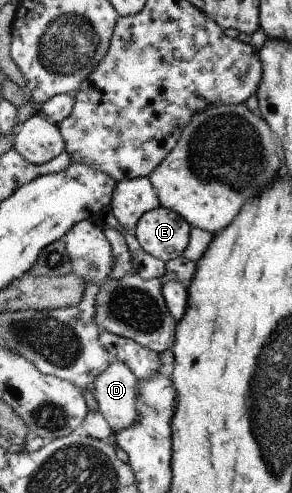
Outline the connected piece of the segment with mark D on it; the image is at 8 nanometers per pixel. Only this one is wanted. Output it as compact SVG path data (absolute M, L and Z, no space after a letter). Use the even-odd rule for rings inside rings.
M112 359L103 373L95 377L93 396L98 411L109 427L117 433L139 421L137 403L137 377L123 361Z

